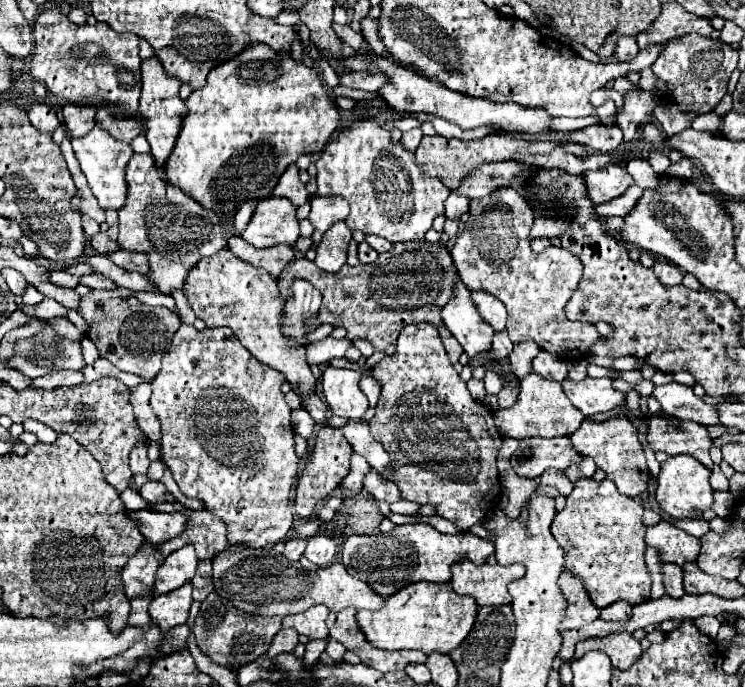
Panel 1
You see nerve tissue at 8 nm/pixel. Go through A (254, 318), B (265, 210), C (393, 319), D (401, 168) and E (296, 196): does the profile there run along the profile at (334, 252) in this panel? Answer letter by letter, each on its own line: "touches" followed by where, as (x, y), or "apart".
A: apart
B: apart
C: touches (328, 271)
D: touches (348, 225)
E: apart

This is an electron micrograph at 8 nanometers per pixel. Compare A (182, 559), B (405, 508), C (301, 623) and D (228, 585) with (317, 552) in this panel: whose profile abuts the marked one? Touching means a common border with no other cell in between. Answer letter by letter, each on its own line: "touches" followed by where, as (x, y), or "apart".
A: apart
B: apart
C: apart
D: touches (326, 565)

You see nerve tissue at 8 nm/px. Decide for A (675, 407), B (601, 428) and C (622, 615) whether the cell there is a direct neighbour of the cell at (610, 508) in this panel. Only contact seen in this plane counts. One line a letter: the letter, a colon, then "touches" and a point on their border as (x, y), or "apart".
A: apart
B: touches (620, 491)
C: touches (616, 601)

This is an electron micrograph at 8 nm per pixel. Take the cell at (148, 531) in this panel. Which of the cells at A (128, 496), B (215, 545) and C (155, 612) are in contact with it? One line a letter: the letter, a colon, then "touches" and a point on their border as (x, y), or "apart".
A: touches (138, 509)
B: touches (176, 535)
C: apart

